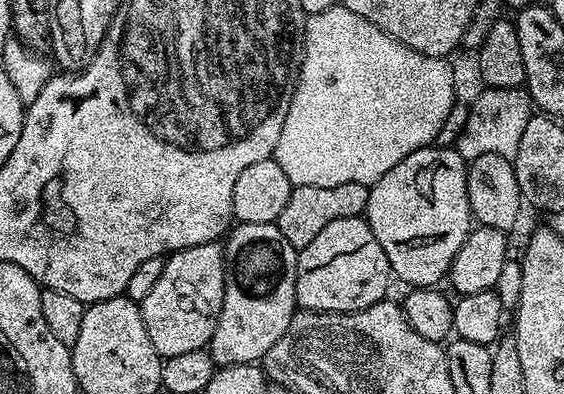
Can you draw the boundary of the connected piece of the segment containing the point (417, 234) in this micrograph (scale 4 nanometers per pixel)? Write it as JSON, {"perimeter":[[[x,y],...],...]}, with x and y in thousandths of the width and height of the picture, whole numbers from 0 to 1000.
{"perimeter":[[[759,371],[711,401],[690,442],[683,442],[668,464],[656,470],[651,490],[651,536],[647,556],[652,574],[668,594],[676,635],[693,668],[693,688],[707,701],[729,731],[762,731],[777,723],[778,708],[800,688],[800,668],[817,635],[824,604],[835,591],[839,551],[832,497],[826,490],[826,444],[817,442],[817,409],[812,386],[800,371]]]}

